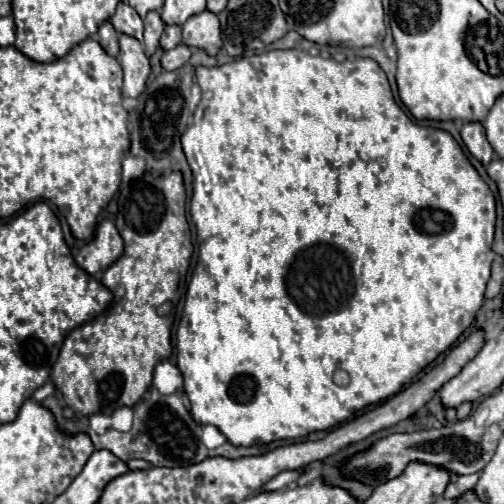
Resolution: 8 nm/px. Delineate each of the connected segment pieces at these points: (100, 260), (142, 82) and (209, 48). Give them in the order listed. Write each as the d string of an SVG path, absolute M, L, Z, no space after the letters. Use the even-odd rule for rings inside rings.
M102 220L96 228L94 238L78 250L74 260L88 274L98 274L104 272L112 262L116 262L122 256L122 250L124 244L116 226L110 220Z
M120 34L120 54L118 62L123 70L122 94L130 98L138 98L142 88L146 86L146 78L150 74L150 62L144 54L142 42L132 36Z
M204 10L200 14L190 16L182 24L182 40L188 46L196 46L206 50L208 54L216 54L222 48L220 22L216 14L212 14L210 10Z

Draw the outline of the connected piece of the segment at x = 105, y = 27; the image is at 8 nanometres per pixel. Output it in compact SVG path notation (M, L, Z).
M104 22L100 26L100 30L96 32L94 36L98 40L98 44L110 54L110 56L116 56L118 54L118 32L114 30L114 26L110 22Z

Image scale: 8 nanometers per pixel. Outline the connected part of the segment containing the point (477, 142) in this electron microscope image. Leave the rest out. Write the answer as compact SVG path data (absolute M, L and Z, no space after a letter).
M464 122L460 134L462 134L462 140L464 140L466 148L470 150L470 154L474 158L478 158L484 166L488 166L494 152L492 152L492 146L484 134L484 126L480 122Z

